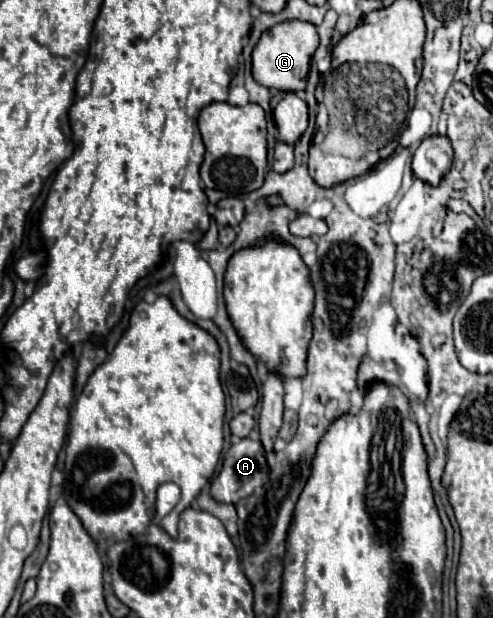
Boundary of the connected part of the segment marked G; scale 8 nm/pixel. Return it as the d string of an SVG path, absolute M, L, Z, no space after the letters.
M288 20L266 30L252 50L252 74L256 82L274 90L294 90L306 88L306 76L310 70L310 58L318 48L318 32L314 24L302 20Z

